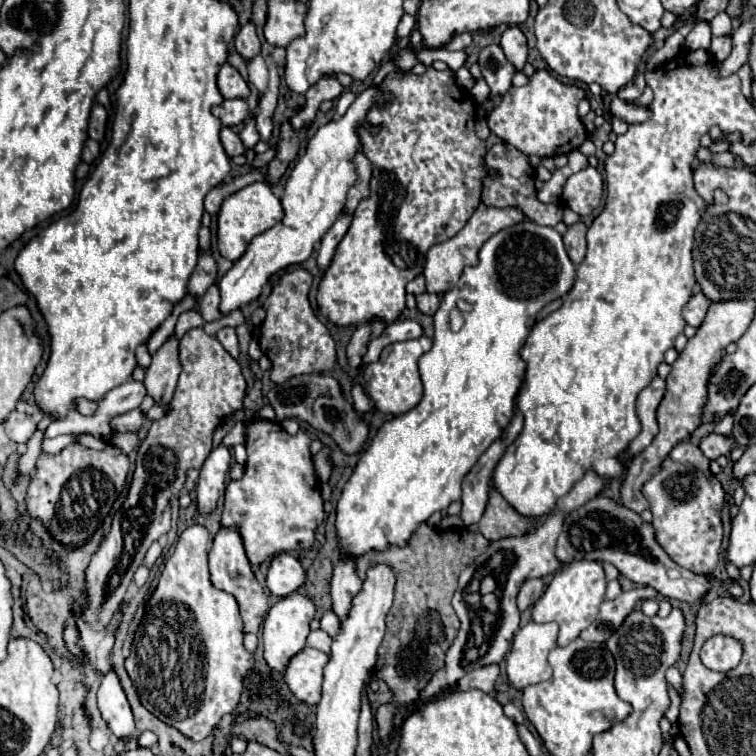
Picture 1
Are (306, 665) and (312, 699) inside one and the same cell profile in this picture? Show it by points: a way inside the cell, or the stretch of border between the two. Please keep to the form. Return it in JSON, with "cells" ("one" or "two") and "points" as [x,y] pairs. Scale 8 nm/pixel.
{"cells":"one","points":[[314,696]]}

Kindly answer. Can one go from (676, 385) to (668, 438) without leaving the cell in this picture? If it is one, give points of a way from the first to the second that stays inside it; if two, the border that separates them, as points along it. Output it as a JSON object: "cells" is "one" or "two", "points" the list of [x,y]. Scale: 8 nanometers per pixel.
{"cells":"one","points":[[675,412]]}

